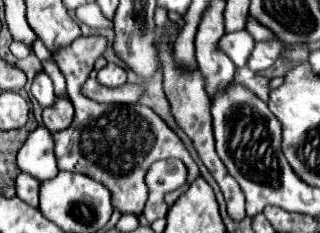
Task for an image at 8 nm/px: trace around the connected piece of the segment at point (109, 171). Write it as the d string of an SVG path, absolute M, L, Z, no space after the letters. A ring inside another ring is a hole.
M81 36L69 48L63 48L59 54L53 54L59 70L67 78L67 94L75 108L75 116L71 126L53 132L55 140L55 156L57 166L61 170L81 172L97 182L101 182L111 192L111 204L121 214L141 216L147 202L147 186L145 172L147 168L161 158L181 158L189 170L189 182L169 194L165 194L165 202L171 206L187 188L197 180L199 168L193 162L189 150L183 140L163 122L159 114L143 104L103 104L87 98L81 88L93 70L95 60L107 50L109 40L103 36Z

